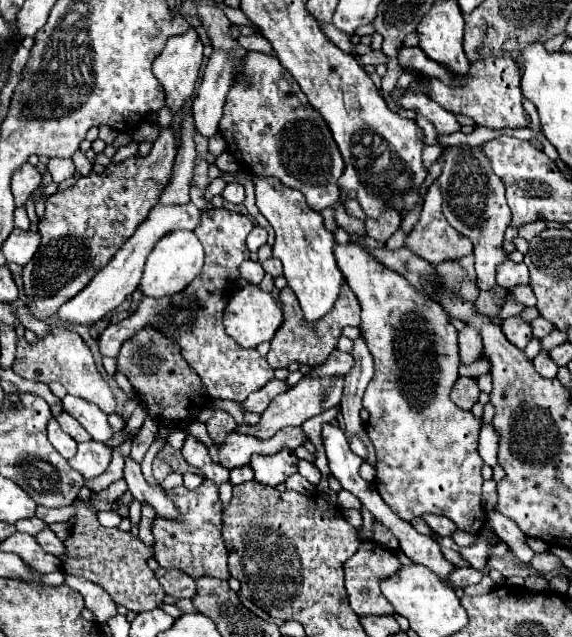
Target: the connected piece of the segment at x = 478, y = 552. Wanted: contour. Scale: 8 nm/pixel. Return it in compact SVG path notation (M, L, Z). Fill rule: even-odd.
M485 532L479 534L477 542L473 546L467 546L467 548L461 548L461 556L477 570L483 570L485 564L487 564L487 552L491 550L491 540Z

